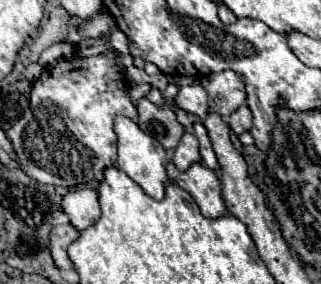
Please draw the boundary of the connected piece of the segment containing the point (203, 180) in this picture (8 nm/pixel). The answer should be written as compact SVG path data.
M169 161L165 167L169 179L195 199L205 217L215 219L217 215L227 215L225 203L221 205L221 183L211 169L207 169L203 163L193 163L187 171L179 171L173 161Z

